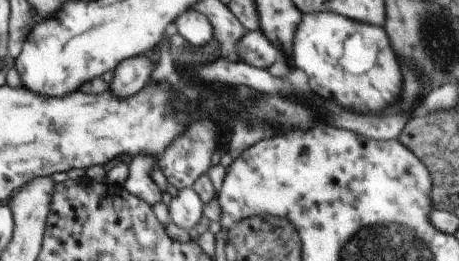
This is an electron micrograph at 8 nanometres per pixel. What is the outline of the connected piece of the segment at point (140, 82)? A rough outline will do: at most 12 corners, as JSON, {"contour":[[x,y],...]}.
{"contour":[[144,55],[121,61],[109,89],[129,97],[149,83],[155,63]]}

